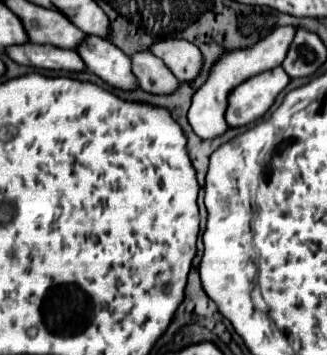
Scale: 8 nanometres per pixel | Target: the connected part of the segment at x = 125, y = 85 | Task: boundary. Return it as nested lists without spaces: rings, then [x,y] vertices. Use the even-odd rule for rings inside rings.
[[[89,35],[87,45],[77,49],[77,53],[81,53],[87,69],[107,85],[121,91],[135,91],[139,87],[137,77],[131,73],[131,59],[111,41]]]

